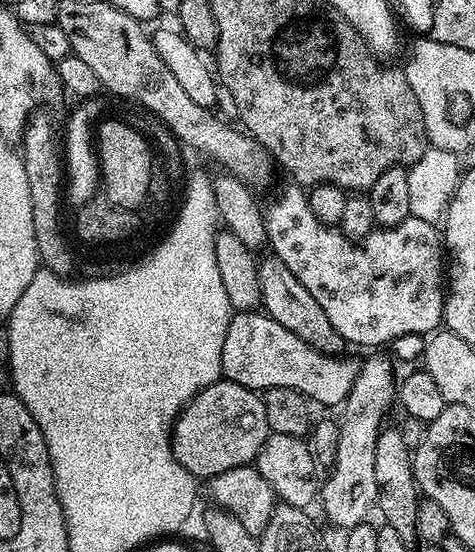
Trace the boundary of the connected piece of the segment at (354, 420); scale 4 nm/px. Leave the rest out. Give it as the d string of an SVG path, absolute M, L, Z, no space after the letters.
M373 352L369 359L362 361L360 363L360 370L358 375L355 377L355 382L353 383L350 394L347 395L343 405L339 410L339 448L335 452L335 460L333 461L331 469L328 471L329 479L322 481L319 486L319 506L322 506L325 509L325 514L330 518L331 521L334 522L337 526L342 526L342 528L348 528L354 526L355 524L359 524L360 522L366 521L370 517L369 509L372 511L374 509L375 503L377 501L377 485L375 484L375 444L379 440L379 436L381 435L383 429L383 423L381 421L385 418L385 413L388 412L389 408L394 406L395 404L395 395L398 393L399 386L395 381L393 382L393 366L395 367L395 362L392 357L386 356L384 358L384 353L381 352Z

